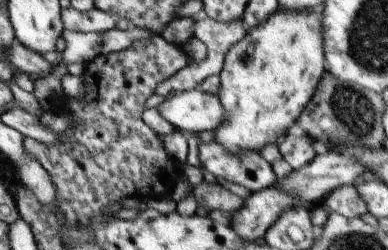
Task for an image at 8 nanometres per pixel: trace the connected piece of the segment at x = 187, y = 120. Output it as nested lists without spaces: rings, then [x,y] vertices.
[[[200,88],[191,91],[175,93],[173,98],[165,97],[162,106],[156,108],[158,112],[171,122],[174,128],[180,128],[183,133],[200,133],[215,131],[225,119],[225,110],[218,95],[205,93]]]

